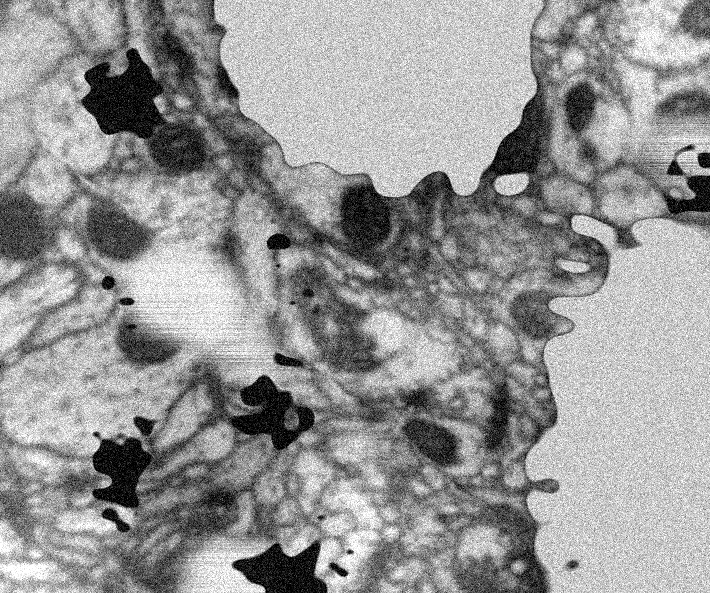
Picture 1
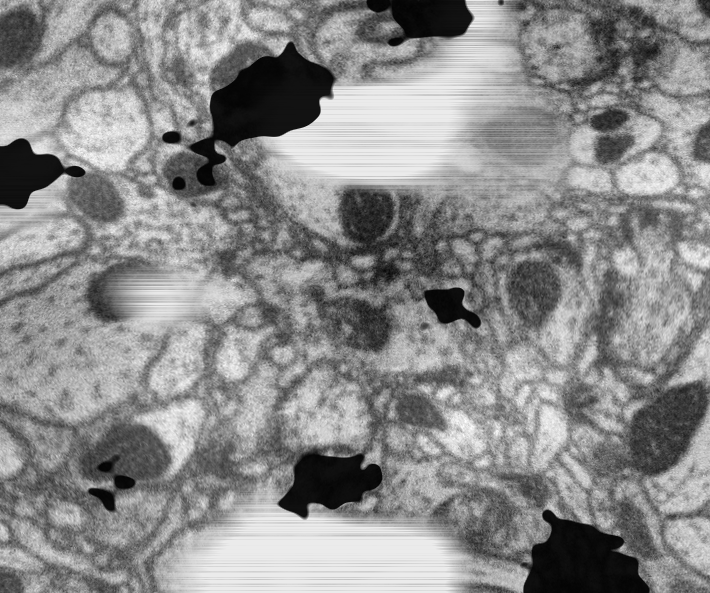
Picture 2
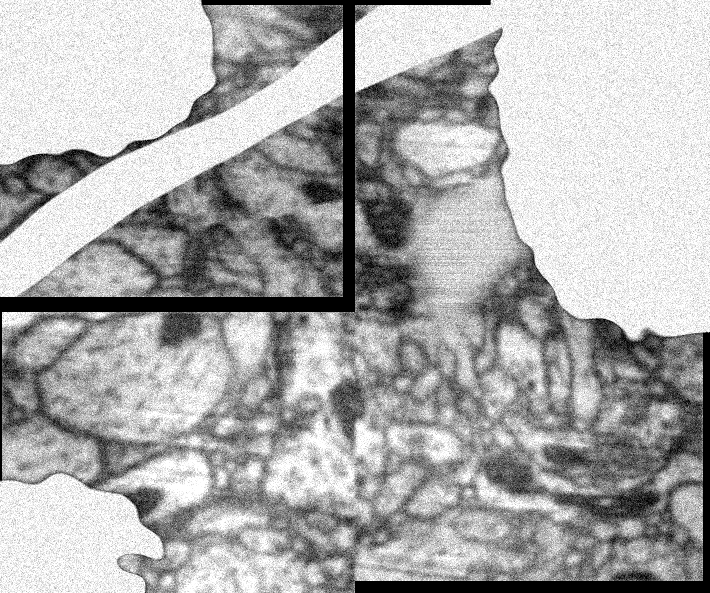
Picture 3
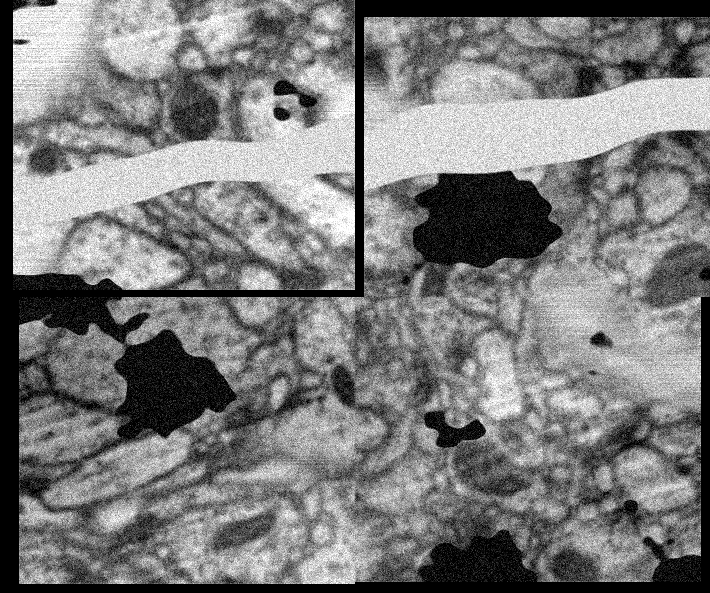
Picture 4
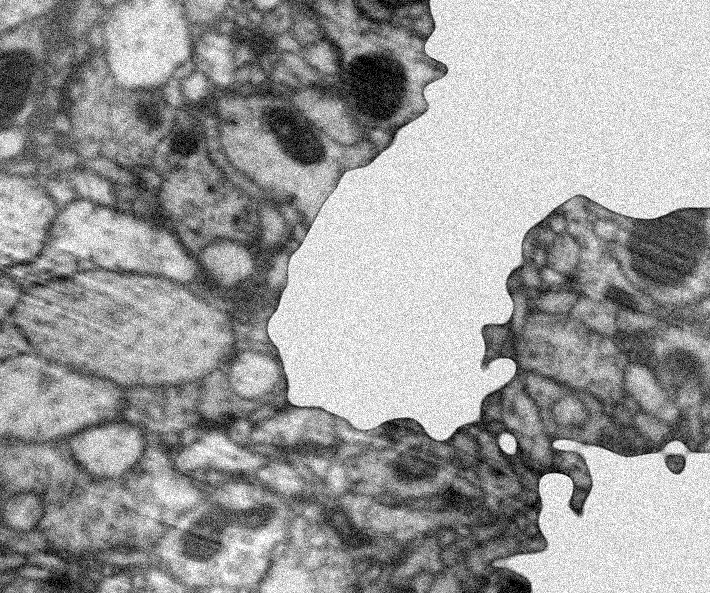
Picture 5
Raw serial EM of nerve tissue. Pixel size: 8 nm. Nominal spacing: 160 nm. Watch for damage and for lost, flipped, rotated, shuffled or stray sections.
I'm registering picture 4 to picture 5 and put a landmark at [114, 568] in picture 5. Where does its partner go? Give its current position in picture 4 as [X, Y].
[131, 557]

